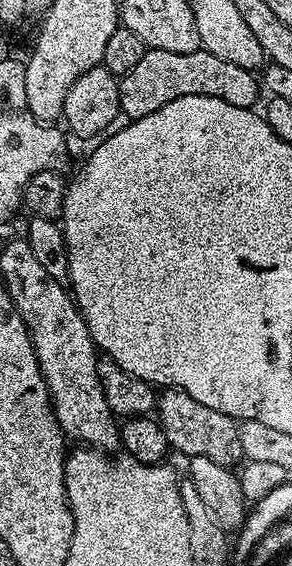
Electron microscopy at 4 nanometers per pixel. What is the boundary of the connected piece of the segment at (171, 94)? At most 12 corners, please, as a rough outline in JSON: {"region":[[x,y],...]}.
{"region":[[145,50],[119,76],[120,109],[146,117],[178,97],[255,108],[262,83],[206,50]]}

